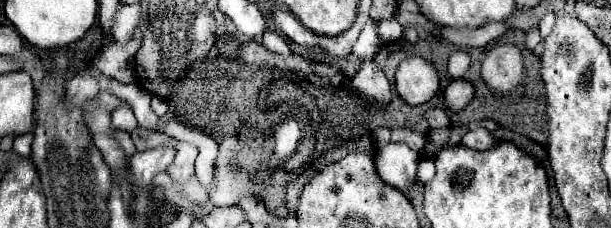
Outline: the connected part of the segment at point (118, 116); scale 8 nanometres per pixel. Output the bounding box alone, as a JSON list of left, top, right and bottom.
[111,105,137,131]

